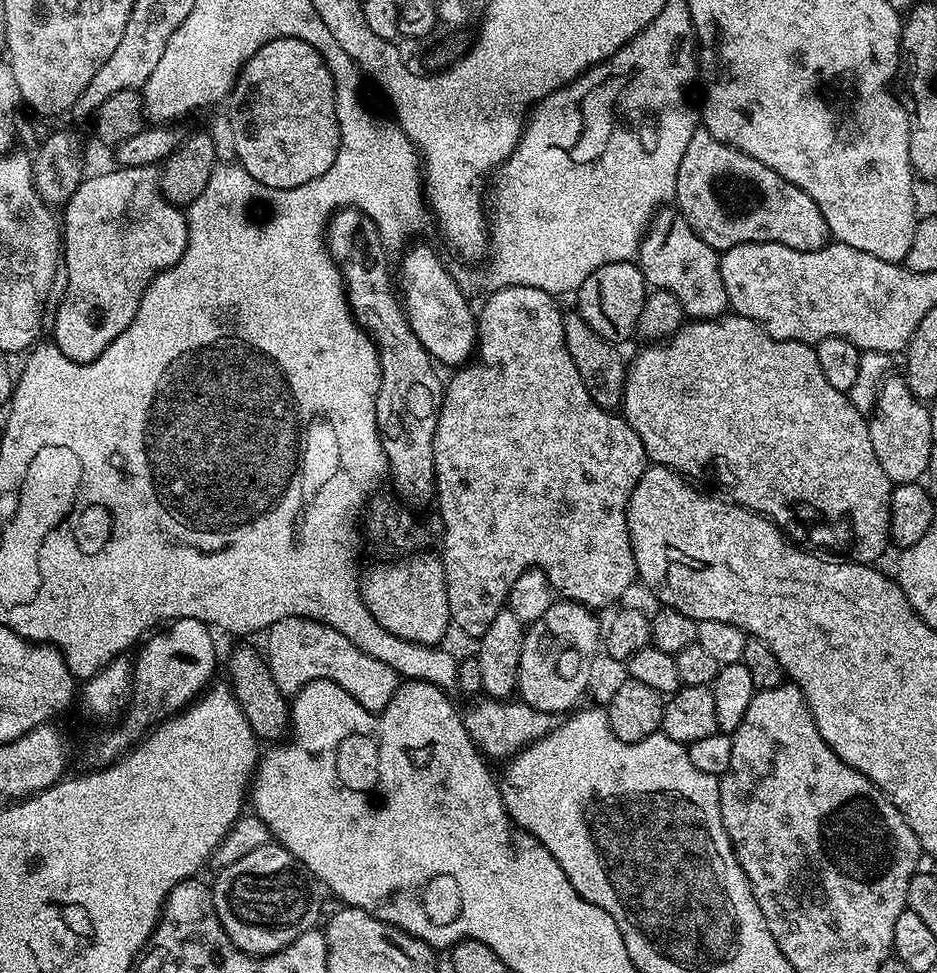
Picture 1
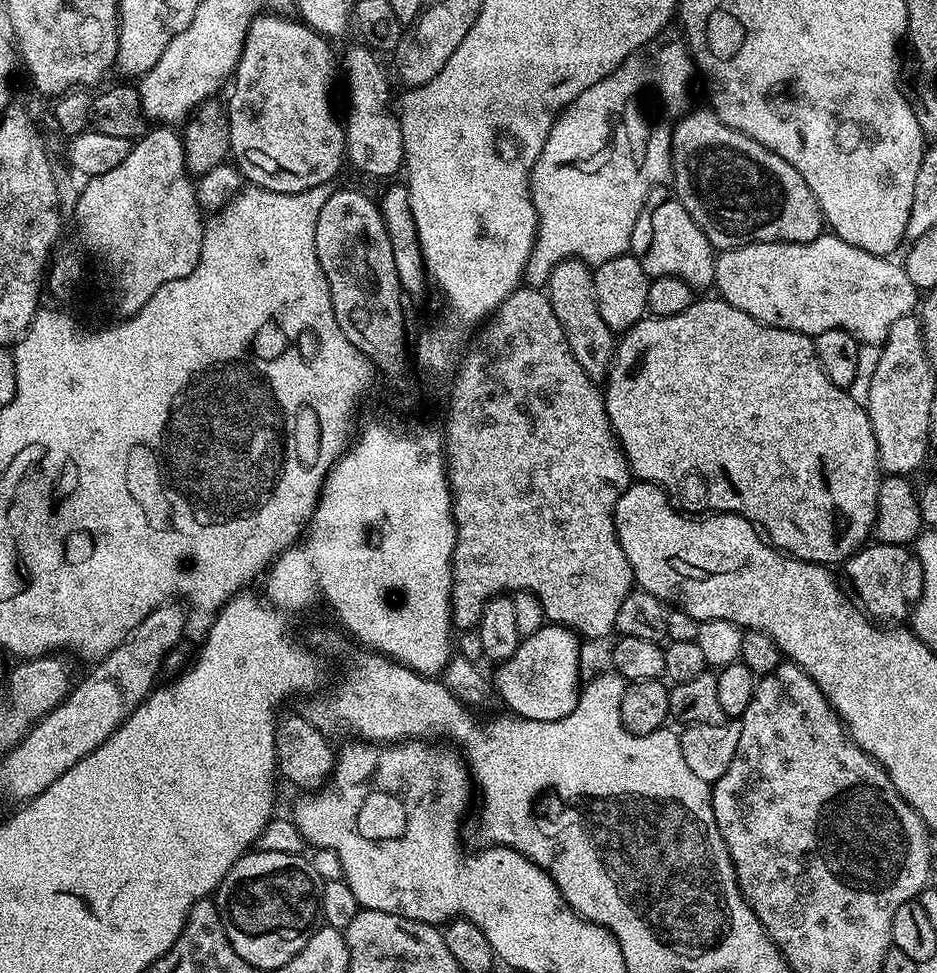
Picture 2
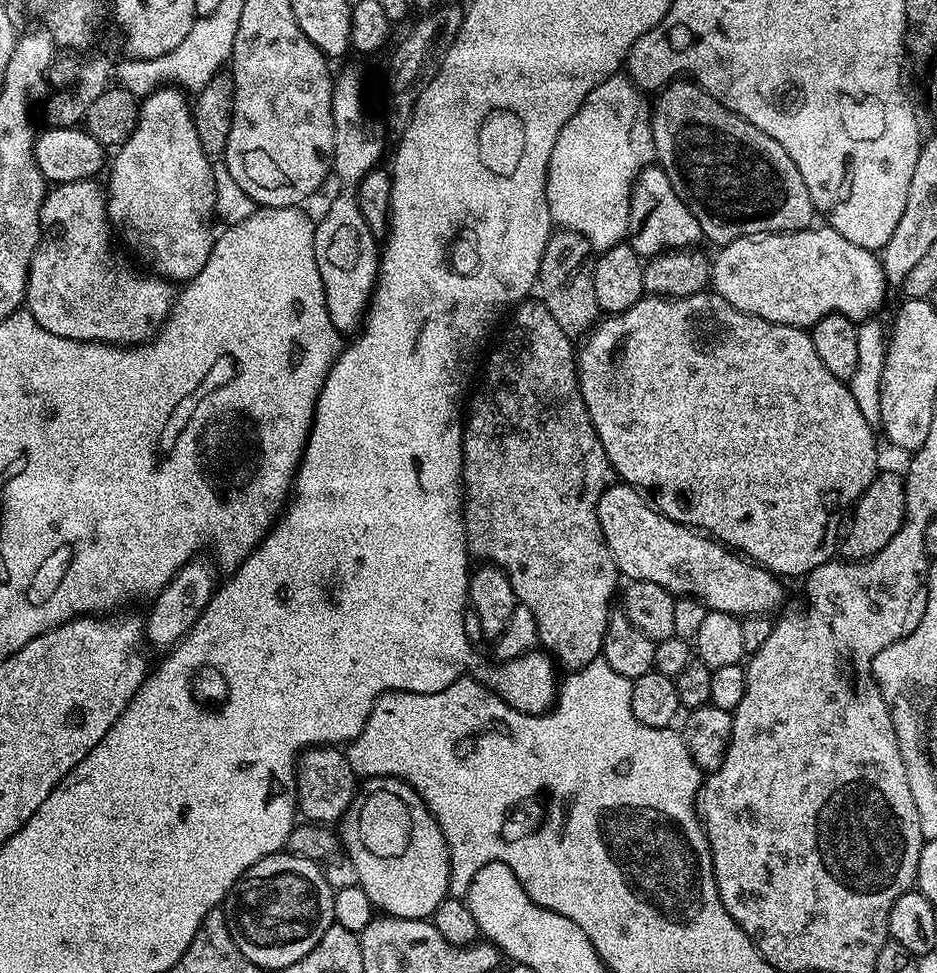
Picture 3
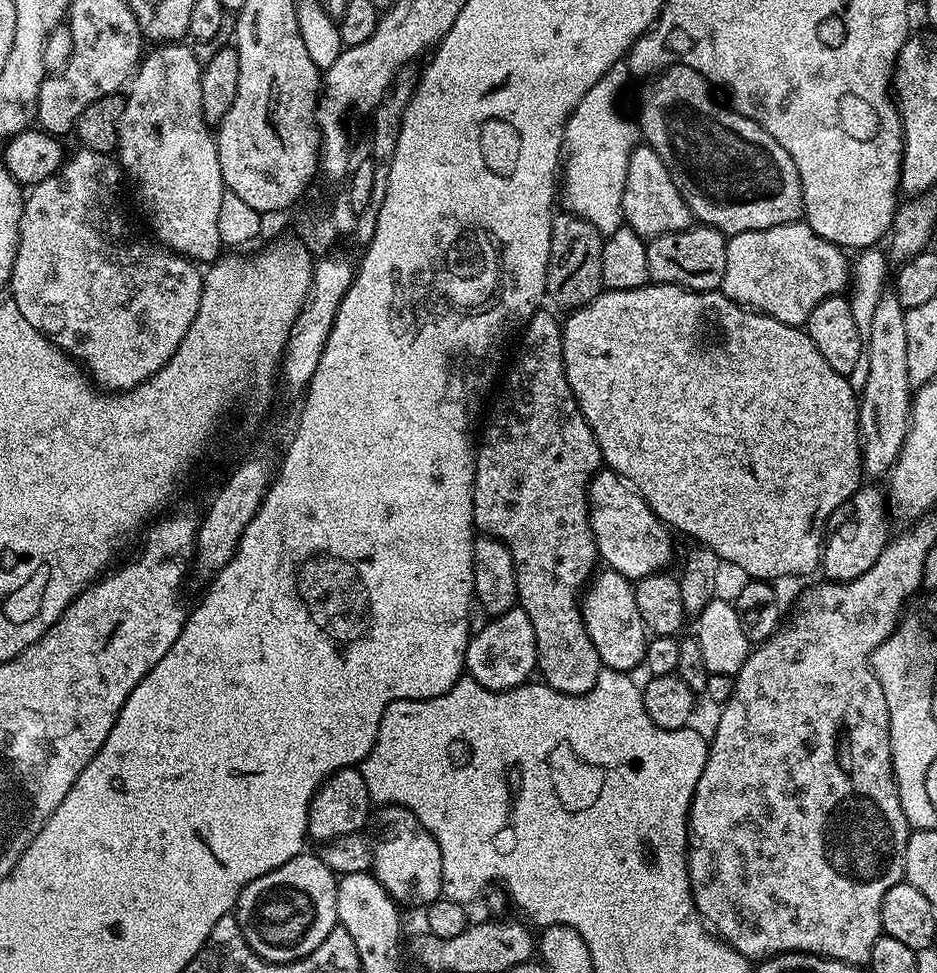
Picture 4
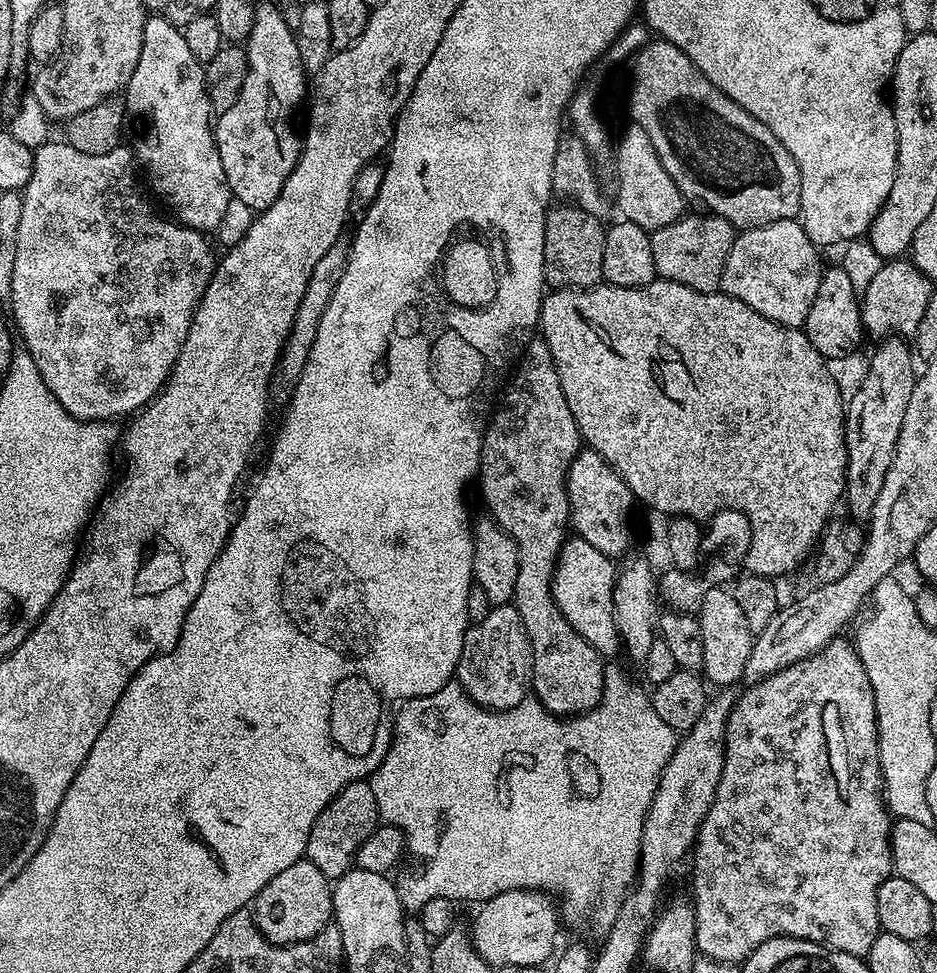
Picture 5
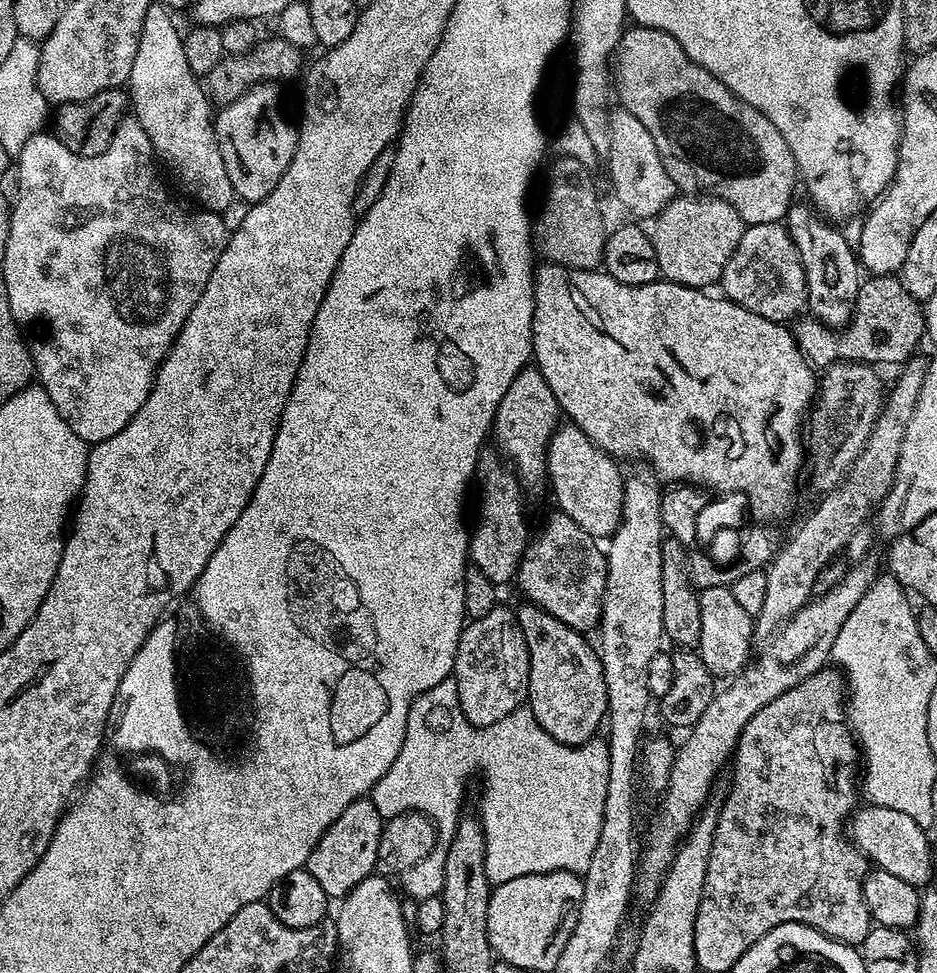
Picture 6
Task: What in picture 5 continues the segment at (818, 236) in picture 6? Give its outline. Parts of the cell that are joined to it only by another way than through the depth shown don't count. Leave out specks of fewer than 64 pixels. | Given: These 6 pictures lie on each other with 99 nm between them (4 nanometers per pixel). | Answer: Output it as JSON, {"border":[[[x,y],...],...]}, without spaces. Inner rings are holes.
{"border":[[[842,266],[824,268],[818,294],[814,294],[814,302],[806,314],[802,331],[810,338],[814,350],[818,350],[818,354],[828,362],[850,355],[866,340],[864,323],[860,317],[860,296],[854,290],[854,285]]]}

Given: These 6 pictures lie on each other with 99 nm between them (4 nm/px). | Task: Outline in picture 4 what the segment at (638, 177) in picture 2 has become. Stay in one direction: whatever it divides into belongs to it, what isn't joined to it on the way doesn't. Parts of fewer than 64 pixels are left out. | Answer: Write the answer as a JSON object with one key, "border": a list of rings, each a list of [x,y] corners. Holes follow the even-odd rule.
{"border":[[[615,71],[607,72],[572,112],[564,128],[562,149],[562,200],[569,213],[589,220],[607,238],[624,224],[622,194],[630,154],[638,143],[638,128],[620,113],[620,87],[624,80]]]}

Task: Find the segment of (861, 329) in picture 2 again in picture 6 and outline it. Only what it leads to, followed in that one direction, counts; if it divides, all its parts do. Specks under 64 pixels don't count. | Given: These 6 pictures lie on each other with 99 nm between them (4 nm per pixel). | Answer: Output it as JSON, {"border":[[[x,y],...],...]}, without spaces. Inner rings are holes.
{"border":[[[783,223],[747,225],[742,234],[742,242],[738,242],[738,250],[730,254],[730,262],[726,262],[726,270],[720,275],[718,284],[719,287],[724,287],[722,292],[727,299],[733,300],[738,306],[762,318],[770,318],[770,322],[775,324],[787,325],[795,321],[805,311],[808,302],[804,267],[788,229]]]}

